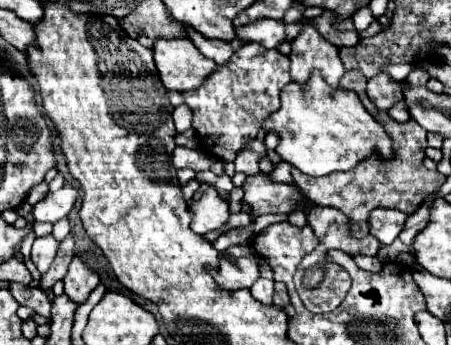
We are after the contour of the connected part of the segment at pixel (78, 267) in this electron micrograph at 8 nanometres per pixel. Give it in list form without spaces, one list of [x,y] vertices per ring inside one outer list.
[[[75,254],[63,282],[65,282],[65,294],[73,298],[73,302],[83,304],[91,294],[91,290],[101,282],[101,278]]]

